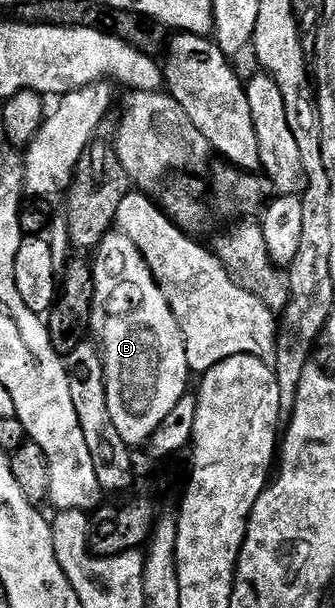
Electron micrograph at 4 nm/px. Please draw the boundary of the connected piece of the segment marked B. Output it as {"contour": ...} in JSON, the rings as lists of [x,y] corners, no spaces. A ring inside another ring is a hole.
{"contour":[[[119,233],[105,235],[93,252],[92,270],[94,300],[90,309],[89,330],[92,335],[94,331],[93,338],[100,344],[102,353],[108,417],[112,419],[112,425],[116,425],[116,433],[124,437],[128,446],[138,449],[149,442],[168,413],[172,412],[180,399],[188,393],[189,387],[186,386],[190,383],[192,372],[188,365],[188,353],[184,349],[184,337],[145,259],[128,237]]]}

